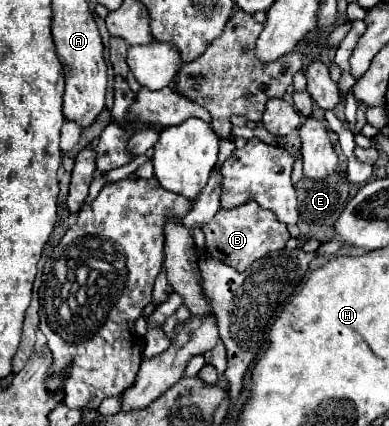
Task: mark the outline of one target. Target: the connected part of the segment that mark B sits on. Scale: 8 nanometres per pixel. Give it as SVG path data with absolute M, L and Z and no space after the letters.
M253 201L229 211L221 209L215 215L215 221L203 227L203 233L206 240L205 249L209 254L207 257L221 259L225 265L231 265L237 271L245 271L253 261L269 255L271 251L283 249L289 239L287 227L281 221L277 221L277 217L271 211L259 207Z

